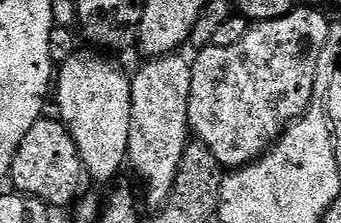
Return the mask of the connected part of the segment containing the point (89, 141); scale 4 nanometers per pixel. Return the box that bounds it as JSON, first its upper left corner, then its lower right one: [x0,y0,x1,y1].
[55,50,131,180]

